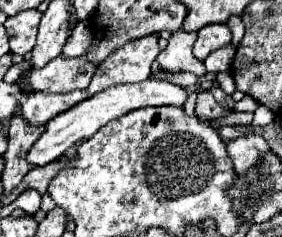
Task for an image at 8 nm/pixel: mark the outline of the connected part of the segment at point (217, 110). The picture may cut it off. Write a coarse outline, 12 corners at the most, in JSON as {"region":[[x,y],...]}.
{"region":[[210,90],[196,100],[196,116],[222,118],[226,110],[214,100]]}

